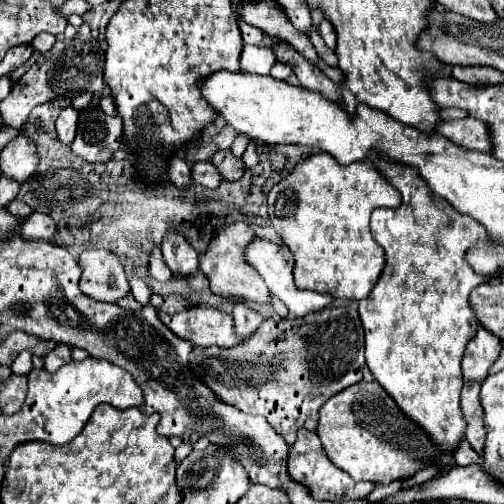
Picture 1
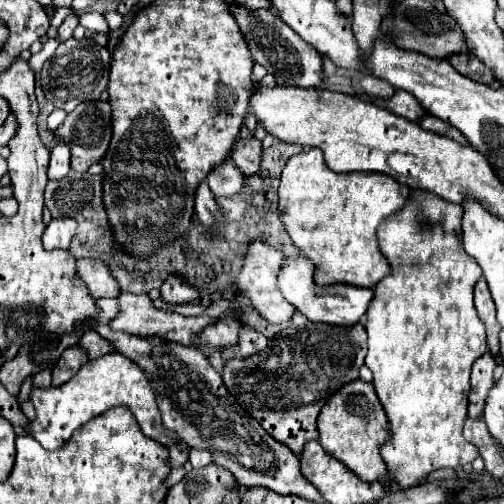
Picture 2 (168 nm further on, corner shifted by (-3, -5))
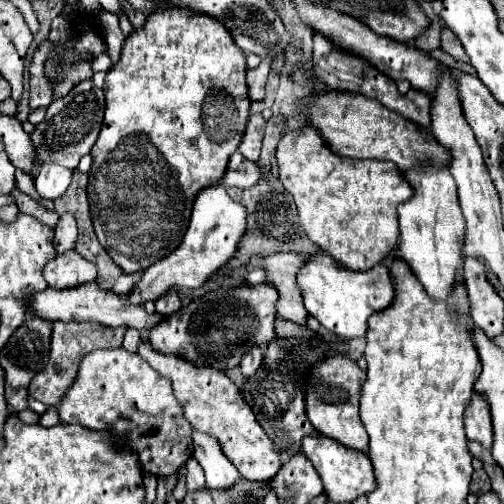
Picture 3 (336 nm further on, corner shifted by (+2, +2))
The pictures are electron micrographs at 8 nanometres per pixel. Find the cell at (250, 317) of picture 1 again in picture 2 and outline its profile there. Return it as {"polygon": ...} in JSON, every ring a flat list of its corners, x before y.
{"polygon":[[246,327,246,329,240,333,240,343,238,343,238,347,240,347,240,355,242,355,242,357,256,355,256,353,260,353,262,349,266,349,266,345,268,345,268,339,266,339,262,333,258,333,258,331,250,329,250,327]]}

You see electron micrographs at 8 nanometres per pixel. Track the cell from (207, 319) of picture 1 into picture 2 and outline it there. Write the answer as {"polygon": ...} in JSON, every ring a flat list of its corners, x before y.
{"polygon":[[120,293,118,295,118,305,120,311,116,313,116,317,110,321,110,327,114,331,126,331,130,335,142,335,142,337,160,337,164,341,174,341,180,345,190,345,194,343,194,337,198,333,202,333,202,329,206,325,210,325,210,317,208,315,200,315,200,317,182,317,166,307,156,309,152,307,152,301,146,295,130,295,130,293]]}

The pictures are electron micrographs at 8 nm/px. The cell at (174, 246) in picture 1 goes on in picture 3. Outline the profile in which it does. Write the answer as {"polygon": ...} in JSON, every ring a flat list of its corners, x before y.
{"polygon":[[169,290,165,292,163,296,159,296,155,300,155,310,161,314,161,316,171,316,173,312,177,312,181,308,181,298,175,290]]}

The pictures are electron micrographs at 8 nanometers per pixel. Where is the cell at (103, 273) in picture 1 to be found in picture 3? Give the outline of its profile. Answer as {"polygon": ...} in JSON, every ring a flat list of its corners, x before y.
{"polygon":[[69,250,45,264,43,276,53,288,73,288,97,280,97,266,79,256,75,250]]}

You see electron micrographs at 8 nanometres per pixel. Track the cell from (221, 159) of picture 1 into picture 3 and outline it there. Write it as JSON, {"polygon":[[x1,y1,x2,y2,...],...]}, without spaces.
{"polygon":[[253,114,253,116,249,118,249,122,247,122,243,140,241,140,241,144,239,144,239,152,241,152,247,160,253,160,253,162,259,160,259,150,261,150,263,134,265,134,265,120,263,120,261,114]]}

